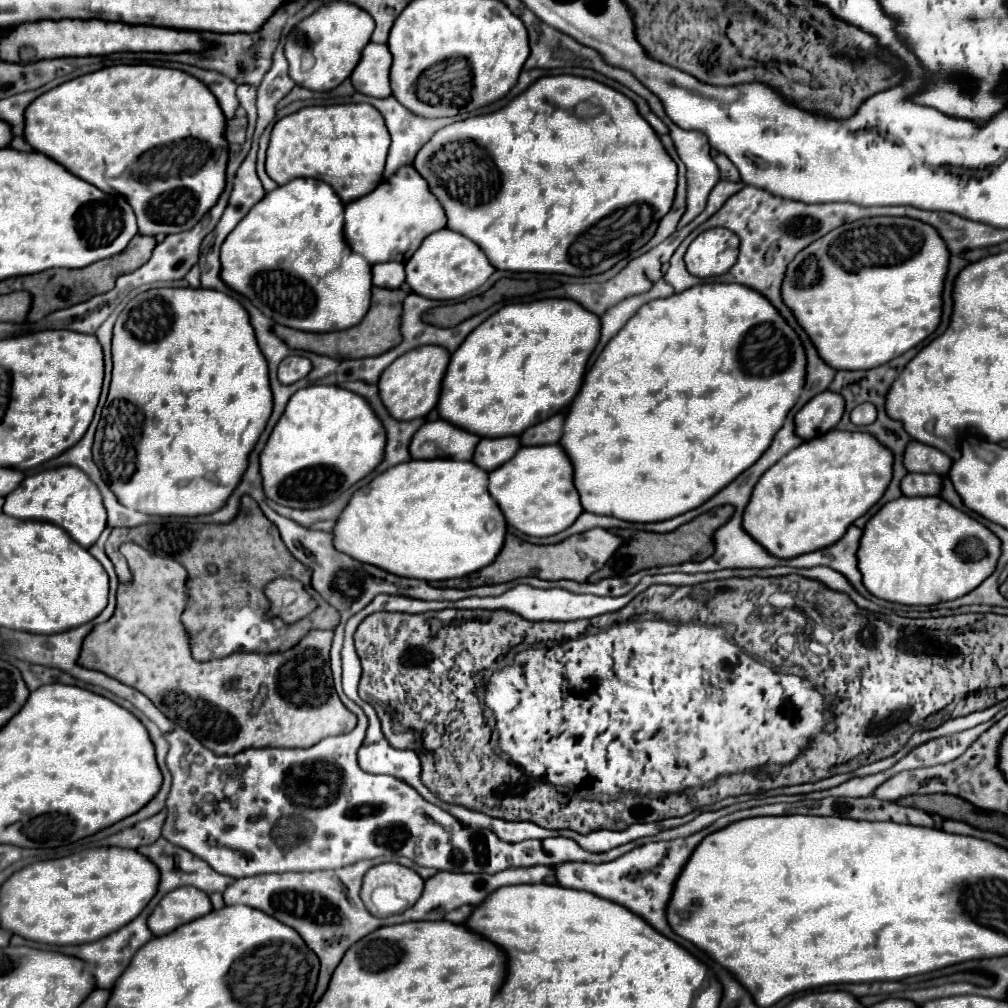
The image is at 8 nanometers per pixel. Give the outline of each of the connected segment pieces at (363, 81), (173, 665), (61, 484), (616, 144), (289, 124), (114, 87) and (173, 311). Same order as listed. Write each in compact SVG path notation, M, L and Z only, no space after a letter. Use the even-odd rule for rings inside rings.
M370 42L362 52L362 60L354 68L350 82L358 92L366 96L388 98L392 94L388 80L390 66L392 66L392 54L388 46Z
M126 542L120 546L122 556L128 560L132 580L128 584L120 582L116 594L116 610L112 618L104 624L96 624L88 638L84 638L82 654L78 664L90 670L104 672L122 684L144 692L168 716L172 722L180 724L184 730L192 732L208 750L216 754L238 754L246 748L308 748L326 736L346 734L356 726L356 716L340 702L332 672L330 672L330 644L334 632L312 630L294 648L280 654L256 654L256 652L236 652L228 658L196 662L190 654L188 634L180 622L186 608L186 568L172 558L162 558L150 554L140 546Z
M60 466L60 468L54 468L54 470L44 470L44 472L38 472L38 474L32 474L28 478L24 478L20 488L16 488L16 492L10 492L6 496L6 502L4 502L2 510L4 510L4 514L20 518L20 520L52 522L52 524L64 528L84 548L90 548L98 540L102 530L106 528L106 508L102 506L102 496L98 492L96 484L76 466Z
M542 76L536 80L526 92L516 96L508 106L482 116L470 116L466 120L458 120L440 128L416 154L414 168L428 182L430 192L438 198L446 212L446 228L460 232L462 236L476 242L494 268L512 270L512 272L550 272L550 274L566 274L566 276L594 276L610 270L620 260L628 258L636 250L640 250L656 232L658 222L668 214L676 194L676 162L664 150L656 132L652 132L650 124L638 114L636 104L626 98L622 92L596 82L592 78L580 76ZM440 152L440 170L434 168L434 158Z
M370 104L310 106L274 124L266 154L266 174L280 186L294 178L324 180L348 204L382 182L388 146L388 130L380 120L380 112Z
M118 64L74 78L28 106L24 130L24 138L34 150L50 156L74 176L108 194L126 196L138 218L138 234L142 236L168 236L194 228L212 204L218 202L226 186L226 116L210 88L182 70L150 64Z
M152 288L134 296L120 312L112 336L112 382L92 446L94 462L120 504L158 516L216 512L240 482L248 454L268 416L272 392L268 366L242 304L218 290Z

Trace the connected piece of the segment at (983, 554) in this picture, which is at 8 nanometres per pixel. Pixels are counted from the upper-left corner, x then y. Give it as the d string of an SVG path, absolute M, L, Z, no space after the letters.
M900 496L884 504L866 522L856 552L862 584L868 592L906 606L930 606L968 594L994 572L998 556L1000 540L940 496Z

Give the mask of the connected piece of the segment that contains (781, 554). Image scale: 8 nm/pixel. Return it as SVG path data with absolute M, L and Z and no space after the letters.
M830 430L824 436L802 442L788 456L780 458L770 466L758 480L752 490L750 502L742 516L742 528L750 534L762 548L768 548L776 558L796 558L818 548L826 548L832 542L838 542L848 526L866 514L884 494L892 480L892 452L880 448L872 436L866 432L840 432Z

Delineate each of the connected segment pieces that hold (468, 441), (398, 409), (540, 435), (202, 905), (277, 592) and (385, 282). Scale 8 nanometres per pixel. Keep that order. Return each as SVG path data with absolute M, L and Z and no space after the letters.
M444 420L426 422L418 428L410 444L410 456L416 460L428 458L452 458L452 460L472 460L472 452L480 442L478 436L454 428Z
M424 346L424 348L414 348L412 352L406 352L404 356L400 356L400 360L392 362L378 380L380 398L388 414L396 420L412 420L412 418L428 416L438 402L440 384L442 384L448 360L450 360L450 354L444 352L444 348Z
M556 414L540 424L534 424L528 428L524 434L520 434L520 444L522 446L542 446L542 444L558 444L562 436L562 426L564 426L564 416Z
M180 886L168 892L152 910L152 914L148 916L148 928L154 936L162 936L182 924L206 916L208 912L212 912L208 894L192 886Z
M292 578L272 580L264 586L264 594L270 600L270 612L284 622L296 622L316 608L316 600Z
M384 262L372 266L372 282L382 288L398 288L404 282L404 264L402 262Z

